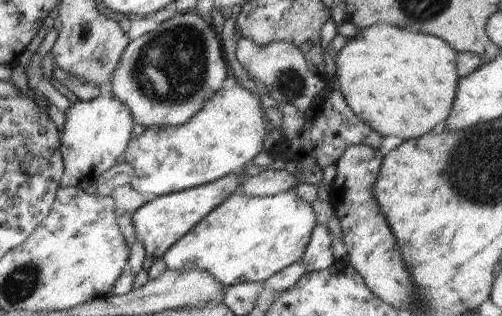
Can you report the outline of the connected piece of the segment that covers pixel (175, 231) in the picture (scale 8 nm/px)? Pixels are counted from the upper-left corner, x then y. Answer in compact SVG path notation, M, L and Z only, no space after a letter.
M242 172L229 174L195 188L155 197L138 208L130 219L135 229L136 240L143 243L146 254L151 255L154 259L162 257L182 236L185 236L198 222L201 222L202 218L217 208L218 204L236 193L243 180L239 177L241 174Z

